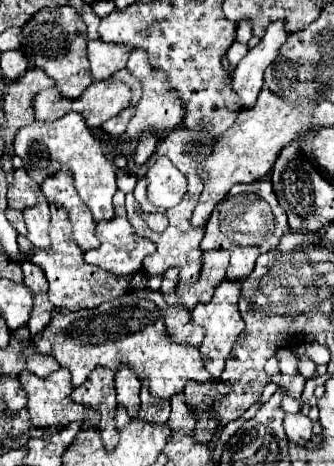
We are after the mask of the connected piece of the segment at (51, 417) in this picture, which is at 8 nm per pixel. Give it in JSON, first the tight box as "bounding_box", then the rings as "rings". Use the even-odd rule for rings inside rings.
{"bounding_box":[20,368,98,428],"rings":[[[60,368],[58,372],[46,376],[46,378],[38,378],[36,374],[30,374],[30,370],[26,370],[26,374],[20,374],[20,384],[24,386],[24,390],[28,394],[26,408],[30,412],[30,420],[36,428],[46,428],[52,424],[70,424],[74,420],[92,422],[94,426],[98,424],[98,414],[94,414],[94,410],[90,410],[88,406],[84,408],[70,398],[74,386],[70,386],[70,372],[66,368]]]}

